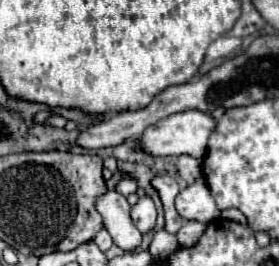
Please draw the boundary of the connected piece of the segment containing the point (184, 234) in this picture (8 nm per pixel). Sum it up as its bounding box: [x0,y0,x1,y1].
[176,222,206,248]

